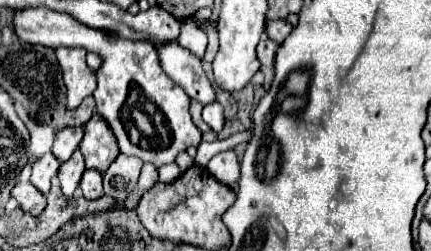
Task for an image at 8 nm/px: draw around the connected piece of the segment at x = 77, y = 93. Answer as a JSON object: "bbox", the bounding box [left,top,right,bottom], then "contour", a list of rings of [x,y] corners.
{"bbox":[55,48,97,108],"contour":[[[57,48],[55,54],[67,86],[67,108],[77,108],[97,88],[95,72],[87,68],[83,48]]]}

